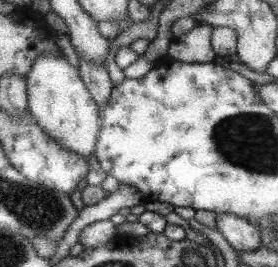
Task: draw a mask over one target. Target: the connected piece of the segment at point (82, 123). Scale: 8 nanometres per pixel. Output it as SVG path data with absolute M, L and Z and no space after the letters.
M63 53L39 55L25 79L28 109L39 126L68 152L80 154L88 162L95 150L102 120L99 106L79 76L78 68Z

